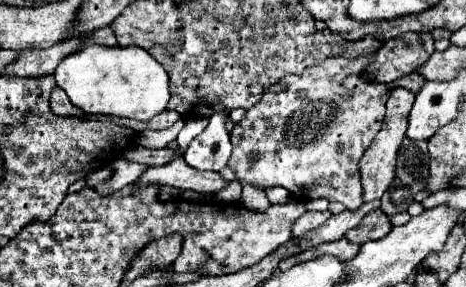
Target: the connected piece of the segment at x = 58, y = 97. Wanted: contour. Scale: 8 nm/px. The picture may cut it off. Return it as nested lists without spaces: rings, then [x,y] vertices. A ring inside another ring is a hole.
[[[60,87],[52,89],[50,107],[52,107],[52,113],[56,113],[56,115],[74,115],[74,117],[84,117],[84,119],[96,119],[96,115],[84,115],[84,111],[80,111],[76,105],[72,105],[68,95]]]

